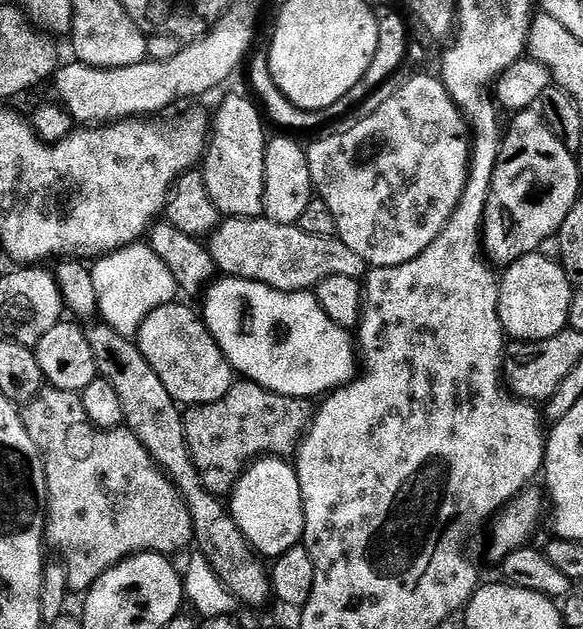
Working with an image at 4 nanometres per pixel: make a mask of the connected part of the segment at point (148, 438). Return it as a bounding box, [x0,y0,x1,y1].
[87,323,272,605]

